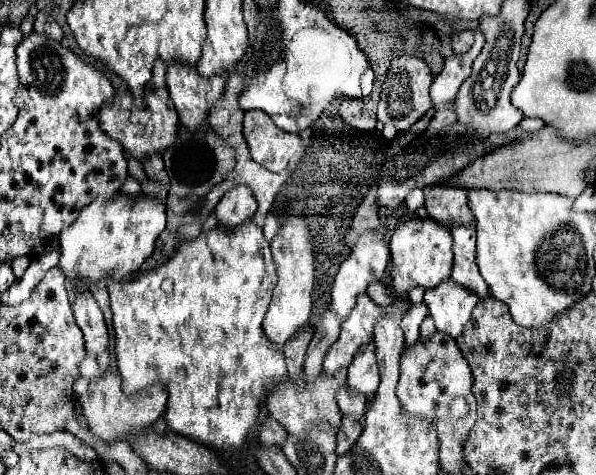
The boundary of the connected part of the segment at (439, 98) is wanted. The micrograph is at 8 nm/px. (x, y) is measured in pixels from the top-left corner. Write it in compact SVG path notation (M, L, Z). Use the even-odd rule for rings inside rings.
M475 31L475 43L473 43L473 47L467 53L451 55L451 57L445 59L443 71L431 83L431 99L433 99L437 109L443 107L447 101L455 99L461 83L469 77L473 61L479 55L479 49L481 49L483 43L485 43L483 33Z

